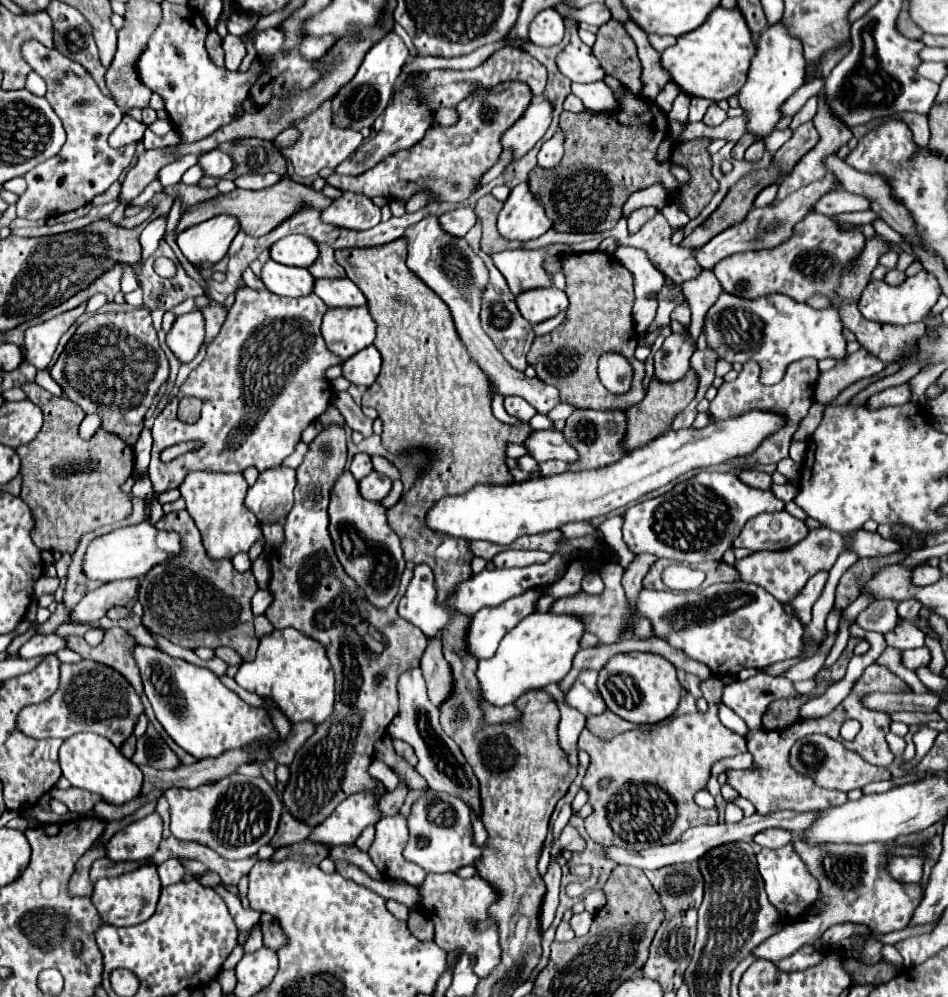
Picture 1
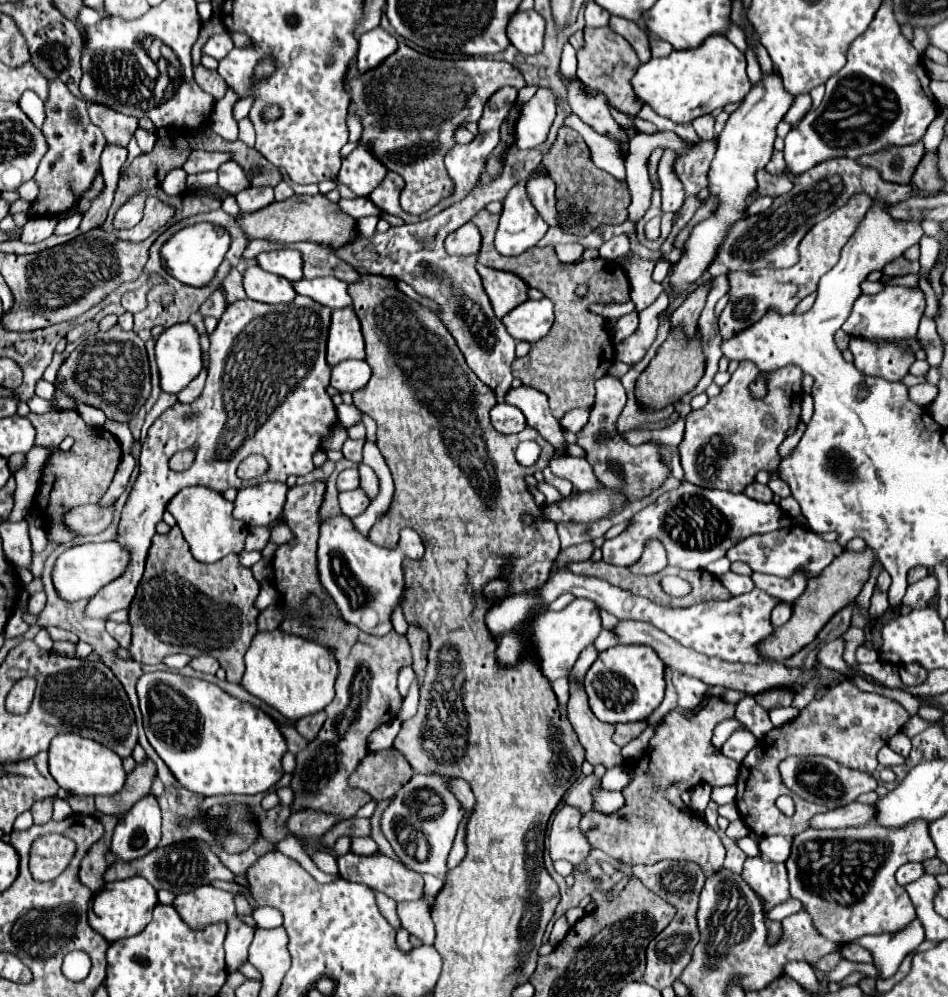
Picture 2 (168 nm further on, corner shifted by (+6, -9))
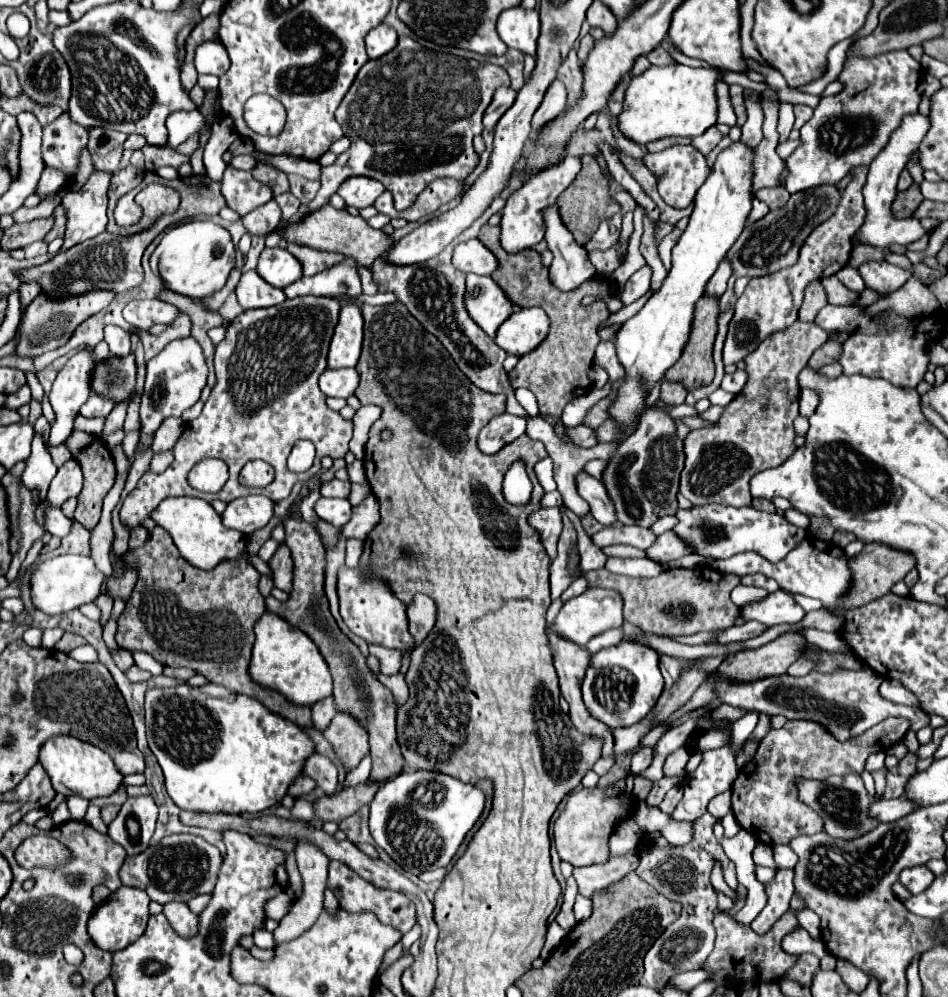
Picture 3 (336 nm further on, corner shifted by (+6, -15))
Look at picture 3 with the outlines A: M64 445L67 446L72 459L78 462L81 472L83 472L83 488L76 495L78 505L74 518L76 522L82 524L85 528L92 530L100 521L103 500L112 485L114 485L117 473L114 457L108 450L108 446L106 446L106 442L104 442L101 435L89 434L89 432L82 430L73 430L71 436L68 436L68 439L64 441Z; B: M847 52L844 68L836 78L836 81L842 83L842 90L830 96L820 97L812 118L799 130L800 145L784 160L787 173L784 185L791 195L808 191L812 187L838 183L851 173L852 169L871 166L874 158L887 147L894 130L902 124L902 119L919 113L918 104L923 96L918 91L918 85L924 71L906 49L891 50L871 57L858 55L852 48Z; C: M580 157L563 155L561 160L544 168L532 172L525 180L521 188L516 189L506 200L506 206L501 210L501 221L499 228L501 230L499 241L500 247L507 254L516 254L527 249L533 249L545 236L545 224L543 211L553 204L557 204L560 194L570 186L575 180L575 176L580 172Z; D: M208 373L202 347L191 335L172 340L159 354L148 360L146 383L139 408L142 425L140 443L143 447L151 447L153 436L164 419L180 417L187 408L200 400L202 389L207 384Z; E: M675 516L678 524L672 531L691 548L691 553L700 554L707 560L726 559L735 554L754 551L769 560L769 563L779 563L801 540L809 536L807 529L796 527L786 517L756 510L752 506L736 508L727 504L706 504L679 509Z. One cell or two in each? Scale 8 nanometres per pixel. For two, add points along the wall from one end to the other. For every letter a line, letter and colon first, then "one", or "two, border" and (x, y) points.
A: one
B: one
C: one
D: one
E: one

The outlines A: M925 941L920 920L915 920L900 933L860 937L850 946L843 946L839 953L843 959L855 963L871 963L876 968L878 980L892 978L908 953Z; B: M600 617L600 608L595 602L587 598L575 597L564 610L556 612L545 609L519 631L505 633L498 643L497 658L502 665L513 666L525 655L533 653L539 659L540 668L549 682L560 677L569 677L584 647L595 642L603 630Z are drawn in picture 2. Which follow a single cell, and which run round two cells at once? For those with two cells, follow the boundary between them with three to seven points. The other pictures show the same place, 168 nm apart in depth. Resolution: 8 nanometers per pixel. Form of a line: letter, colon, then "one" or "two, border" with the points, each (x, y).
A: two, border (854, 943), (859, 943), (871, 955), (871, 962)
B: one

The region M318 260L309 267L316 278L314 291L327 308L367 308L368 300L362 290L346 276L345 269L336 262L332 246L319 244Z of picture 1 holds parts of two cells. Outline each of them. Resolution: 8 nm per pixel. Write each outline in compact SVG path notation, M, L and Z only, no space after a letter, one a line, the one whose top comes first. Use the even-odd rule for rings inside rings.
M319 244L318 260L309 267L316 279L340 279L347 277L345 269L336 262L335 250L332 246Z
M348 277L316 279L313 293L318 295L329 309L367 308L368 306L365 294Z

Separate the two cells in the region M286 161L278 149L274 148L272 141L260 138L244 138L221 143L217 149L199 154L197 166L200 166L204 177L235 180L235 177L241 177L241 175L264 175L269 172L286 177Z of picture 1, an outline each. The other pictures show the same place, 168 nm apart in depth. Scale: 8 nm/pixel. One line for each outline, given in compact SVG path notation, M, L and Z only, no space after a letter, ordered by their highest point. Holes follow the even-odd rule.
M244 138L221 143L218 149L232 158L232 170L225 175L226 179L247 174L273 172L286 177L286 158L274 148L270 140L260 138Z
M212 149L207 153L199 154L197 166L200 166L204 177L225 178L232 170L232 158L220 149Z

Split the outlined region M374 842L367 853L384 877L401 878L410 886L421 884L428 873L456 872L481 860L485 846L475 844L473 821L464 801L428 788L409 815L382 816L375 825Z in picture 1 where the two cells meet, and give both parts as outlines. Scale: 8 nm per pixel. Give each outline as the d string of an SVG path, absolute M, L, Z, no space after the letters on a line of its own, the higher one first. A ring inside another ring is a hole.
M428 788L413 804L408 825L410 837L403 856L426 874L456 872L465 865L481 860L485 852L485 846L474 842L473 821L468 805L447 793L434 792Z
M402 813L382 816L375 825L374 842L367 853L384 877L401 878L415 887L421 884L427 874L403 856L410 837L408 816Z

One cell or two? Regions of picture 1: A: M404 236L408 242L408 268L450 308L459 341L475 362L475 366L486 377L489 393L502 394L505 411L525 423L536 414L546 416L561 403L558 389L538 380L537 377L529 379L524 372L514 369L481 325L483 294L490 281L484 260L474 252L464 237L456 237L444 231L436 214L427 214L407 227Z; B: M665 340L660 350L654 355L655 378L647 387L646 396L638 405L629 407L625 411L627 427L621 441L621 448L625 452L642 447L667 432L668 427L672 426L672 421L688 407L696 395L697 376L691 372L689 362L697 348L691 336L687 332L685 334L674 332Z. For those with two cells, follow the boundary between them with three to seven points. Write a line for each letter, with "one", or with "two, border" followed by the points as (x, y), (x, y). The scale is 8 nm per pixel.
A: two, border (504, 397), (512, 394), (522, 396), (537, 413)
B: two, border (689, 369), (683, 376), (672, 382), (662, 382), (654, 378)

